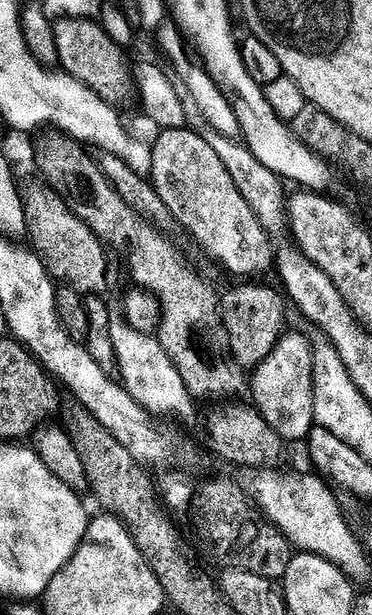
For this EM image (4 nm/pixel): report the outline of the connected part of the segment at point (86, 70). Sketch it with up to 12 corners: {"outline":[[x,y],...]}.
{"outline":[[99,22],[53,24],[61,70],[122,111],[134,73]]}

